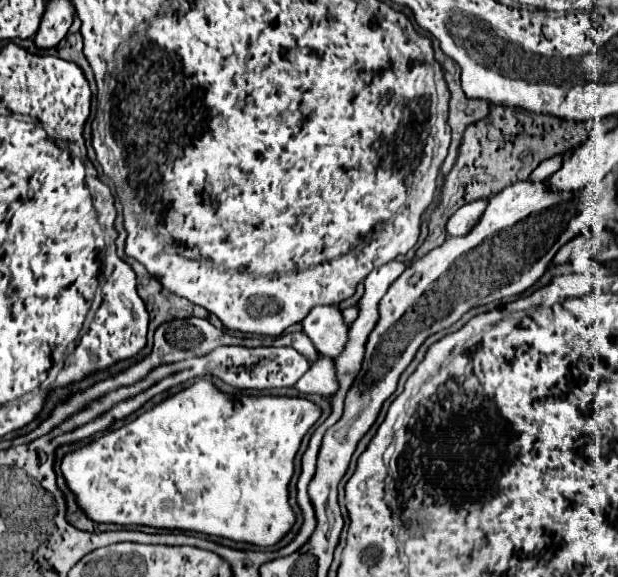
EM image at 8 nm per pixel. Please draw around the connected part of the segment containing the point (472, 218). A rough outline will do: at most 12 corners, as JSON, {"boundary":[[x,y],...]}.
{"boundary":[[487,198],[459,208],[447,222],[449,236],[465,236],[483,216]]}

